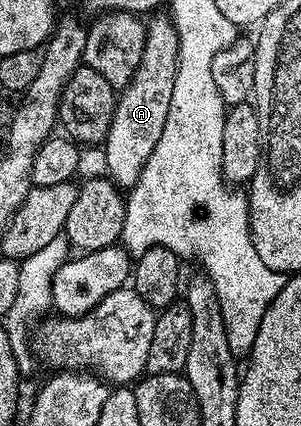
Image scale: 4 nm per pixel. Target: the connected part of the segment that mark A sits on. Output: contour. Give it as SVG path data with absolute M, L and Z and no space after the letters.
M166 18L163 19L147 23L141 65L129 85L118 92L113 125L102 148L103 159L107 162L106 174L120 189L130 189L139 180L145 161L149 161L149 153L153 153L161 137L161 129L165 129L165 117L169 117L169 101L173 101L173 81L179 64L179 38L174 26Z

